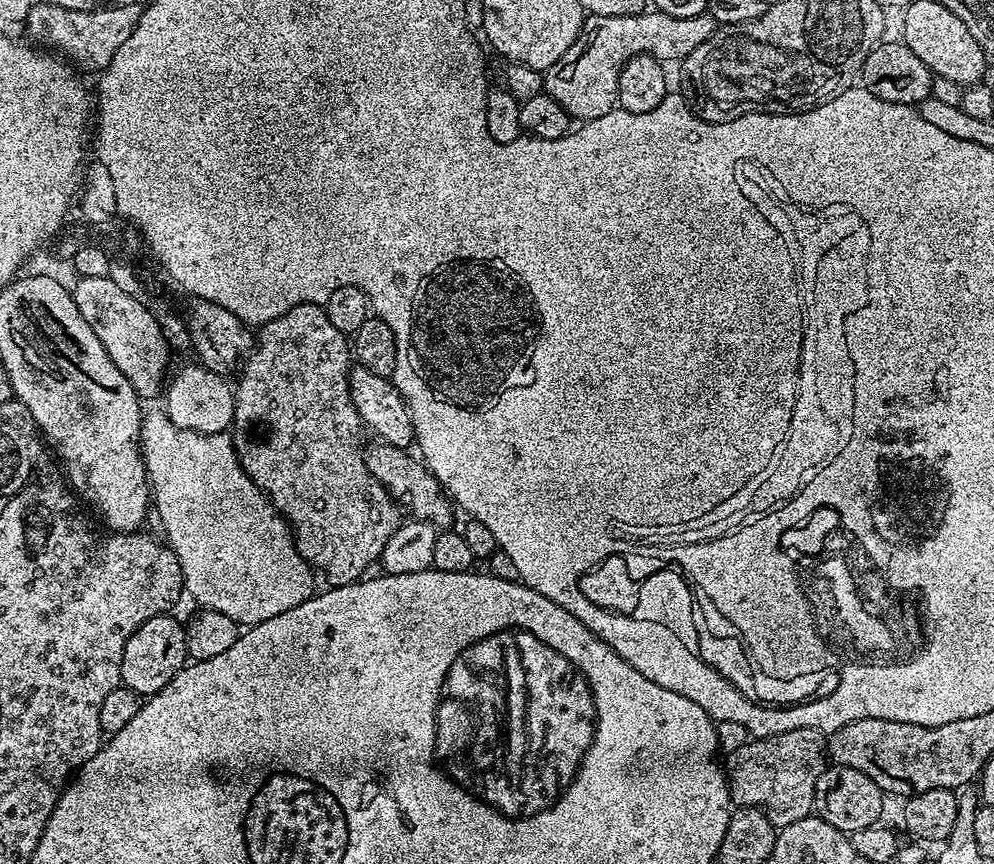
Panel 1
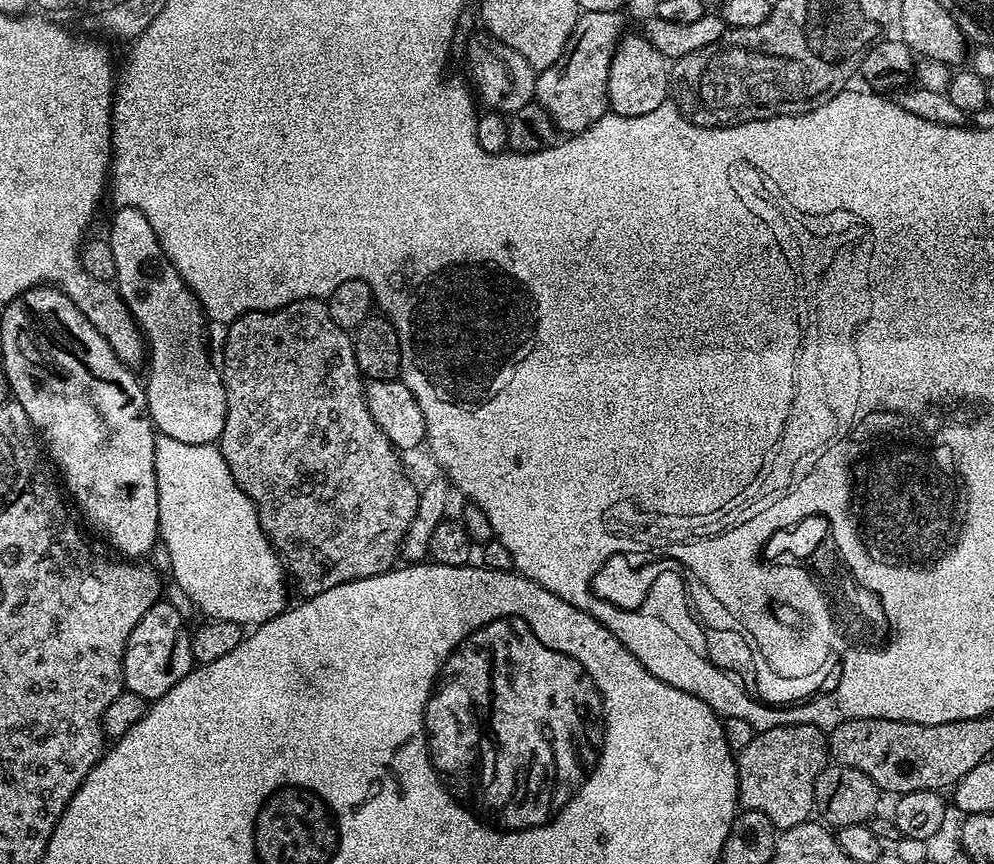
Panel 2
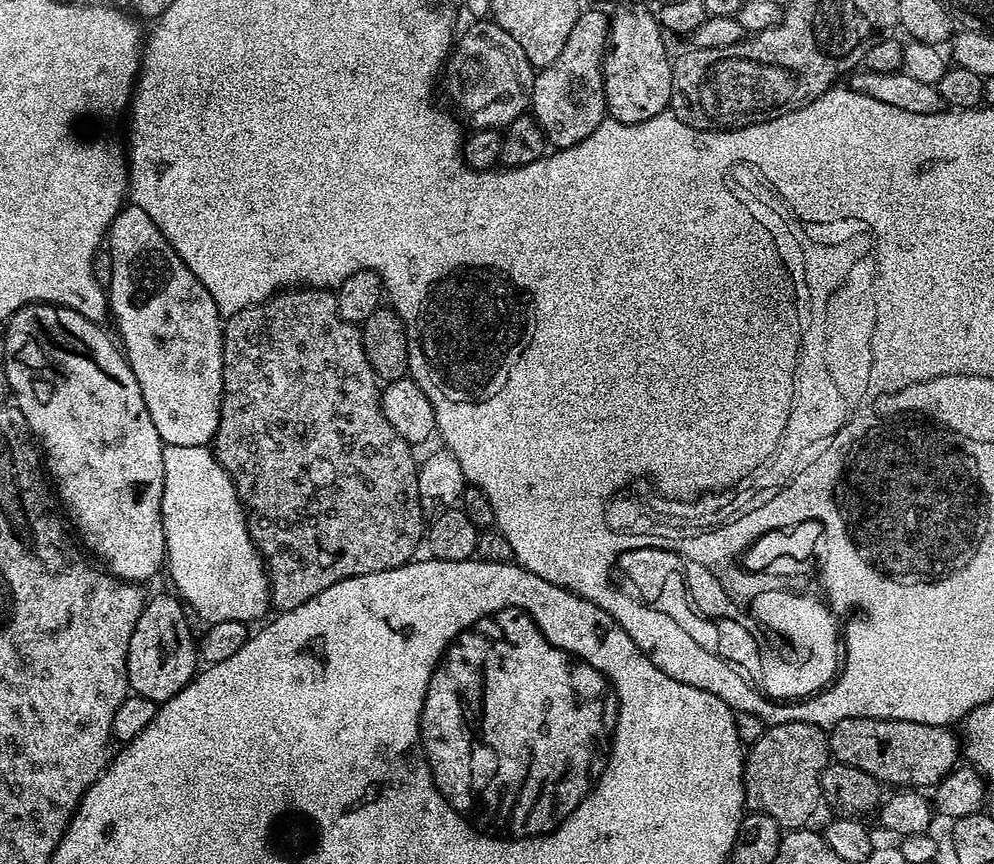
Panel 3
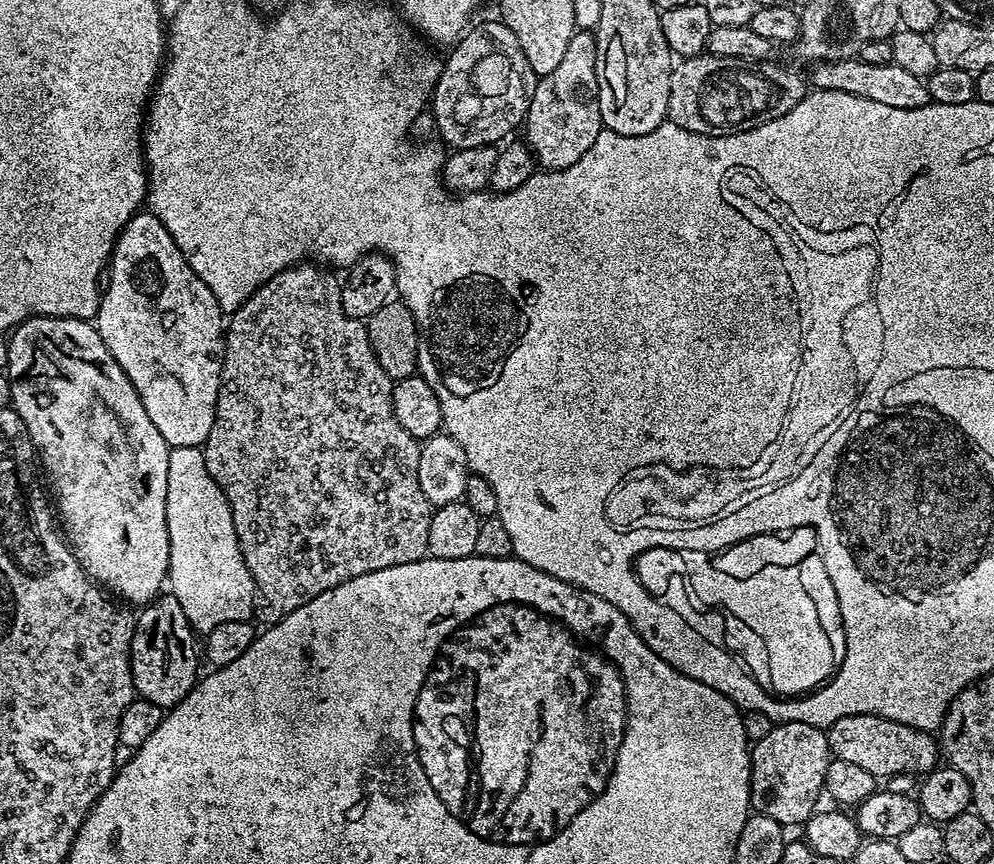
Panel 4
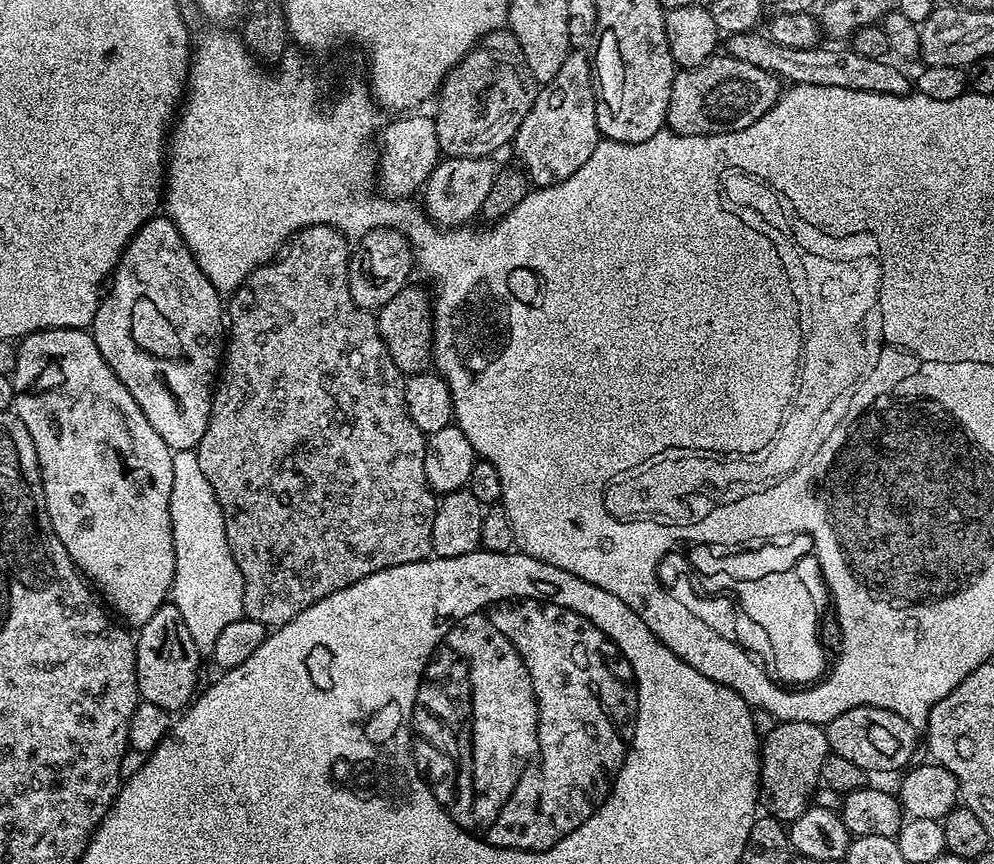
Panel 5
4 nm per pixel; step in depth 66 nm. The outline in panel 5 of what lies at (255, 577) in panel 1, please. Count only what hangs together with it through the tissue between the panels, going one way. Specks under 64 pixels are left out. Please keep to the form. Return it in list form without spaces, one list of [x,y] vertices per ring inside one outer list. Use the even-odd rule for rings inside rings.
[[[173,451],[172,465],[174,486],[170,490],[170,522],[174,538],[176,573],[172,579],[170,600],[175,604],[178,614],[182,614],[182,622],[186,622],[186,630],[190,630],[190,638],[194,638],[197,650],[202,654],[211,654],[214,642],[217,641],[218,634],[222,634],[222,629],[244,616],[244,579],[228,545],[220,502],[216,499],[210,482],[206,482],[206,474],[202,474],[202,466],[198,466],[195,451]]]

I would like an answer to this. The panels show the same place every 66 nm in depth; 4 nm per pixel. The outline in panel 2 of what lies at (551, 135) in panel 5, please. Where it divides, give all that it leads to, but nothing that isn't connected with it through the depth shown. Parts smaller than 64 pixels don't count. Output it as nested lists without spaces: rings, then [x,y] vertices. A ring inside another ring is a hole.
[[[581,11],[558,62],[554,62],[549,68],[539,69],[535,103],[546,109],[561,133],[578,134],[598,122],[598,118],[602,118],[609,111],[610,62],[626,32],[624,15],[623,11]]]

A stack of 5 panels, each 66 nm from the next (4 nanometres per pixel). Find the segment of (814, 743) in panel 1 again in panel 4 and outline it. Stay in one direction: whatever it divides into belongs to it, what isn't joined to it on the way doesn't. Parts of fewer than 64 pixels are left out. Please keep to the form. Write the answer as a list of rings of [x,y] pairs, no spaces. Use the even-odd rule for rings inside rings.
[[[780,722],[766,738],[753,743],[752,754],[752,808],[759,815],[774,818],[785,826],[803,826],[817,811],[816,804],[824,792],[828,769],[828,733],[806,722]]]

